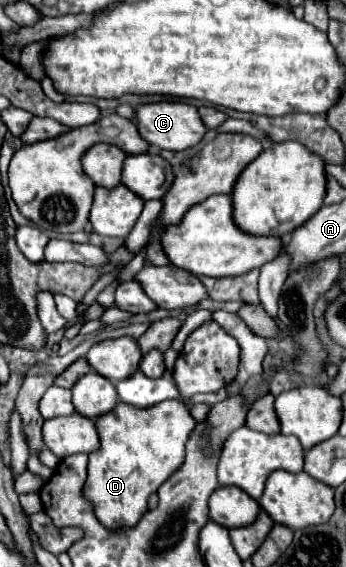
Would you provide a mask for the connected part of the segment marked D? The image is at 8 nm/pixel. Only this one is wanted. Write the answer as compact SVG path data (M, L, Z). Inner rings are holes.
M163 401L149 409L135 409L127 407L125 403L117 403L113 411L107 415L101 415L95 423L101 447L93 453L89 453L89 467L87 467L87 481L83 487L83 499L87 499L93 505L95 517L103 527L109 531L119 531L125 527L135 527L143 513L147 511L147 499L151 493L155 493L183 463L185 459L185 443L191 437L191 431L195 429L197 421L191 417L189 409L181 401Z

